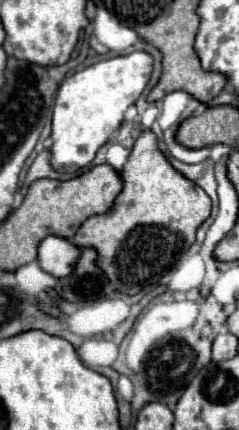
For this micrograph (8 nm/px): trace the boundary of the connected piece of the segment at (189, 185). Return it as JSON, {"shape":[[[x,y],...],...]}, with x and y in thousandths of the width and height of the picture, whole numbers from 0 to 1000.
{"shape":[[[607,302],[565,326],[540,372],[498,405],[515,419],[515,442],[481,460],[481,474],[439,498],[364,507],[305,549],[305,567],[331,577],[397,577],[397,614],[423,619],[448,651],[481,660],[498,679],[556,688],[632,665],[657,665],[665,651],[724,623],[724,614],[782,586],[782,577],[816,563],[816,535],[883,498],[883,465],[816,423],[782,419],[690,372],[690,363],[657,349],[657,321],[632,302]]]}

